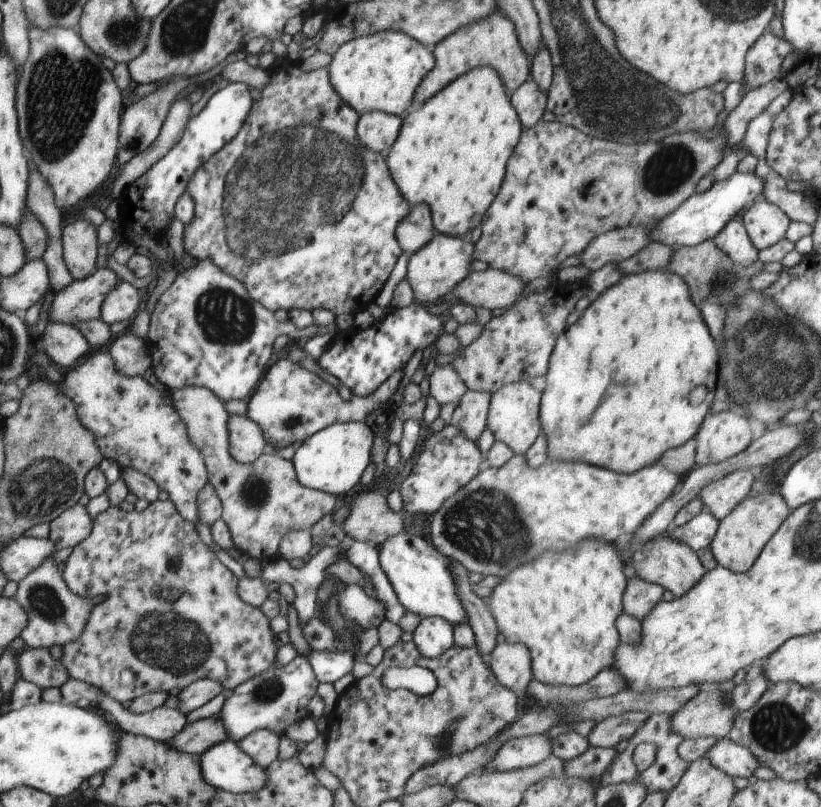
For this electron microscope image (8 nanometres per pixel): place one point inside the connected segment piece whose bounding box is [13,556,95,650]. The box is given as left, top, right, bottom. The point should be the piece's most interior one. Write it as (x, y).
(58, 616)

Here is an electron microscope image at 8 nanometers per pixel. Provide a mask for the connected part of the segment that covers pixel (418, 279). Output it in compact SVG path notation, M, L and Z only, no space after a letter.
M434 234L434 238L422 246L418 252L412 254L408 260L407 275L405 278L413 290L415 302L424 305L434 305L442 297L448 298L448 294L470 274L474 254L474 244L464 242L460 236L448 234Z

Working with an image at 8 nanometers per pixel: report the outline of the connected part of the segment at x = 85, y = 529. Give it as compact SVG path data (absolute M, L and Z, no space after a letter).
M74 505L66 509L50 523L48 536L55 544L55 550L75 547L90 536L93 518L82 505Z

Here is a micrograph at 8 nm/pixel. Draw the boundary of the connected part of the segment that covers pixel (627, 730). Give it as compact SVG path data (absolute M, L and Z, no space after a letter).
M628 711L597 722L587 736L590 747L615 748L622 740L630 740L648 718L648 712Z

